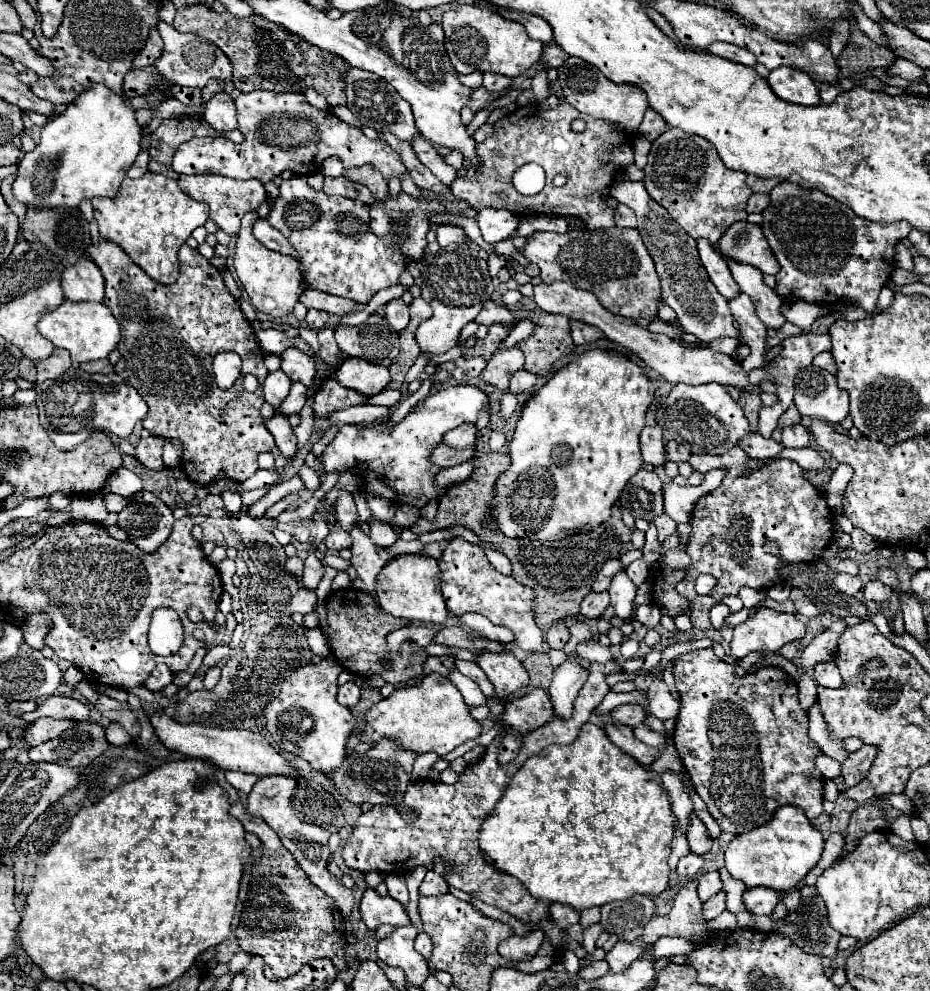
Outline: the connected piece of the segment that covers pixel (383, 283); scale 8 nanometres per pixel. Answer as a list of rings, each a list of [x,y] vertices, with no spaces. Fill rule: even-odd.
[[[293,176],[291,180],[283,180],[279,186],[279,192],[281,194],[275,200],[273,210],[267,216],[267,220],[301,254],[303,266],[307,270],[307,278],[305,278],[307,286],[317,288],[321,292],[335,294],[335,296],[351,298],[359,304],[367,304],[371,300],[371,296],[377,294],[379,290],[399,284],[399,276],[407,268],[405,256],[403,256],[403,252],[399,252],[399,248],[389,246],[385,242],[385,238],[379,238],[373,234],[373,230],[369,226],[369,208],[363,202],[343,198],[343,196],[327,196],[325,192],[315,192],[307,184],[305,176]]]

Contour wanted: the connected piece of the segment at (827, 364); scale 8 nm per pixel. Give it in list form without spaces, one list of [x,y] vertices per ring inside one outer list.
[[[823,352],[823,354],[819,354],[819,356],[813,360],[813,364],[819,366],[819,368],[825,368],[825,370],[831,372],[831,374],[837,374],[837,366],[835,366],[835,360],[833,360],[831,352]]]

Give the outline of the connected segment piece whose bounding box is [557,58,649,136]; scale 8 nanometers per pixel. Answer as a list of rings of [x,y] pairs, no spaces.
[[[569,58],[563,68],[559,70],[559,86],[565,94],[565,100],[579,112],[589,114],[593,118],[601,118],[613,124],[621,126],[621,132],[629,134],[629,136],[637,136],[637,128],[643,120],[643,114],[647,110],[647,96],[643,96],[643,92],[639,92],[637,88],[631,88],[629,84],[617,86],[611,84],[611,80],[607,80],[595,66],[587,64],[585,60],[579,58]]]

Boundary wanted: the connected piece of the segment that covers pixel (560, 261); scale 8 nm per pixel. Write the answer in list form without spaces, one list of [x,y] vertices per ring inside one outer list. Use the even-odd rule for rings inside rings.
[[[611,226],[607,230],[583,228],[565,234],[535,232],[523,256],[539,266],[539,276],[545,284],[569,280],[575,288],[591,290],[607,310],[619,316],[647,322],[657,318],[657,306],[663,302],[661,282],[655,272],[655,262],[637,230]]]

